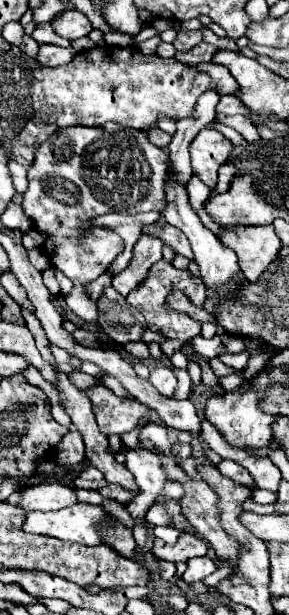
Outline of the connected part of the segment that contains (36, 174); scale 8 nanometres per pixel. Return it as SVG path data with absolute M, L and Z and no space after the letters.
M108 122L104 126L72 126L54 132L46 142L40 144L34 156L34 164L28 170L28 190L24 192L22 210L34 222L34 228L46 234L42 244L42 252L50 258L52 266L58 268L64 276L68 276L74 284L70 296L66 298L66 306L84 318L86 322L96 322L96 308L90 304L90 298L84 292L84 284L96 280L100 274L108 270L112 260L124 250L124 242L112 230L102 230L100 226L92 226L90 230L82 230L88 220L108 212L120 214L138 214L150 210L164 208L164 178L168 174L168 154L154 144L150 144L148 136L142 130L124 128L120 124Z

